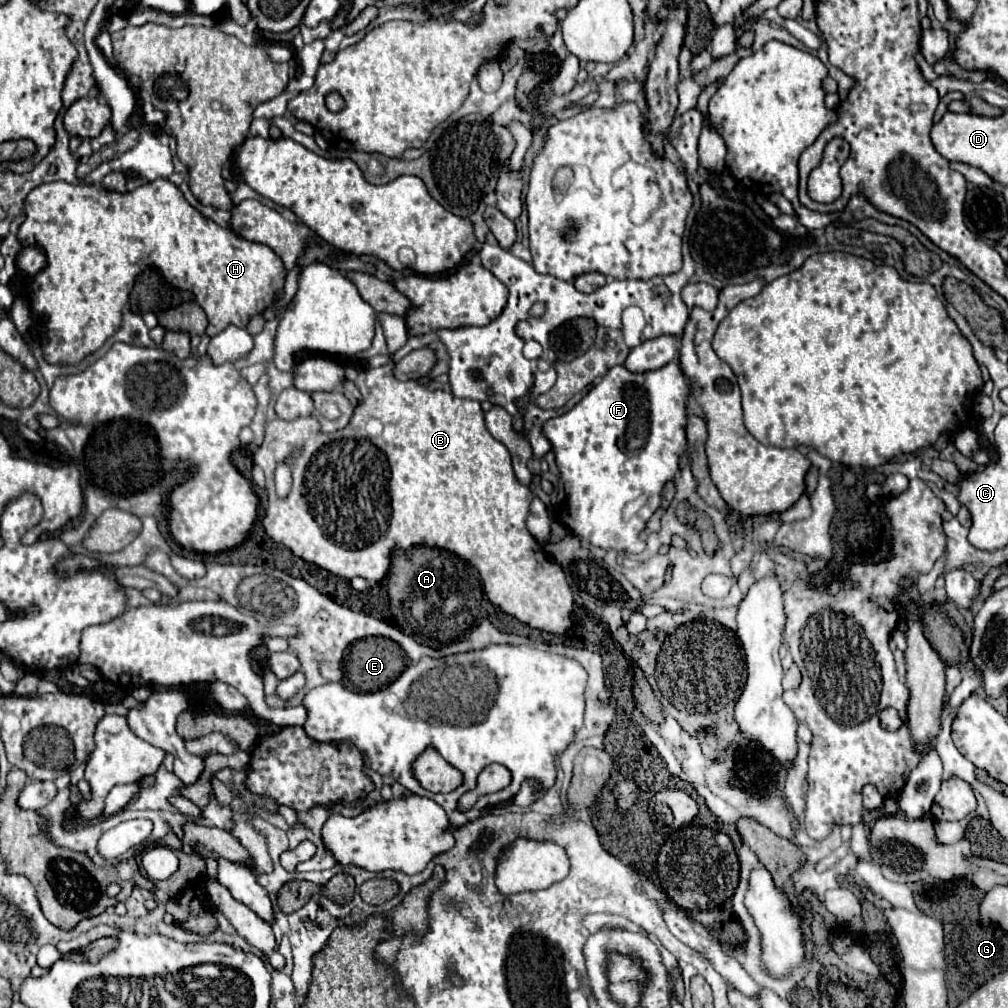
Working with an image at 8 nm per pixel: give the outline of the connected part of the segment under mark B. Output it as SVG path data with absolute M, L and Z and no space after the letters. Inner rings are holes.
M389 361L385 367L379 369L367 369L367 371L358 370L352 367L346 368L346 378L361 391L363 401L355 408L353 419L349 421L349 425L341 431L333 431L333 433L323 433L319 421L313 415L307 417L297 417L293 421L285 421L285 419L275 419L269 421L267 429L265 429L265 439L261 443L261 447L257 449L257 453L253 453L255 463L265 471L267 477L267 493L269 493L269 505L267 505L267 513L263 517L263 529L265 533L275 541L281 543L285 547L289 547L297 557L315 563L327 571L331 571L337 577L343 577L347 581L351 581L353 577L363 577L369 583L381 583L387 569L389 569L389 557L393 549L411 549L417 545L429 545L429 547L439 547L445 551L451 551L455 555L459 555L461 559L469 561L477 573L479 579L483 583L483 591L485 597L503 613L509 613L513 617L517 617L521 623L527 623L529 627L541 629L541 631L549 631L549 633L565 633L571 627L571 611L575 607L573 603L573 595L571 589L565 581L563 569L557 563L551 563L545 555L543 549L539 549L537 541L533 539L533 535L527 531L525 527L525 519L527 519L527 507L531 505L533 493L527 485L521 485L515 479L515 473L511 469L511 455L507 451L507 447L503 443L499 443L497 439L491 437L491 433L485 427L485 419L483 419L483 409L479 405L479 401L473 399L459 399L451 393L445 391L429 391L425 385L419 385L417 381L399 381L393 375L389 375L393 361ZM283 461L289 461L291 467L291 475L293 475L293 489L291 493L281 499L275 493L275 483L273 483L273 473L275 467Z

